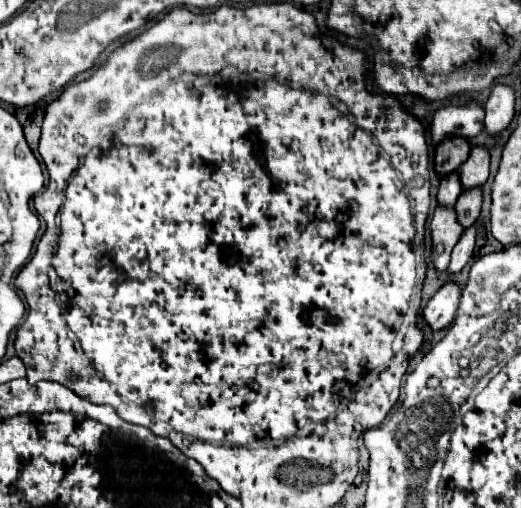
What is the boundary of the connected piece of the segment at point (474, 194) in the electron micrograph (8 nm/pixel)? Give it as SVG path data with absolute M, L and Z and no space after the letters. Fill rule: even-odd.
M470 187L470 191L462 191L456 201L456 215L464 229L476 223L482 207L482 187Z

